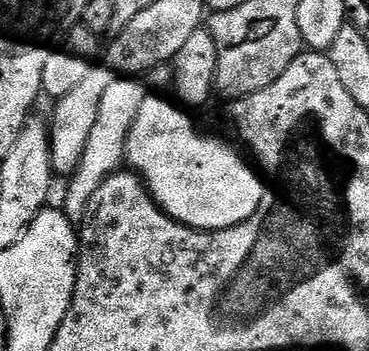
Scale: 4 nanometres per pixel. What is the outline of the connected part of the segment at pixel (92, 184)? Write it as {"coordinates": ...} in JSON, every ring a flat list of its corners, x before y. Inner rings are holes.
{"coordinates":[[118,79,110,83,110,87,106,87,106,95,102,95,102,103,98,107,98,119,94,123,94,131,90,131,82,163,67,178,68,194,64,197,62,209,73,219,83,218,90,199,94,199,94,191,98,191,104,180,125,164,130,127,138,115,138,107,142,107,146,96,146,90,136,81,139,80]]}

